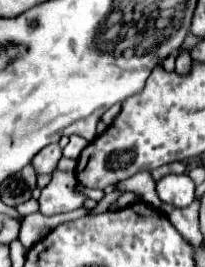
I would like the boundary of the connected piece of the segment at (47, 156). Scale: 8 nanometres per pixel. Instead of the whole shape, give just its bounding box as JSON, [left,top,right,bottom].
[32,143,62,173]

